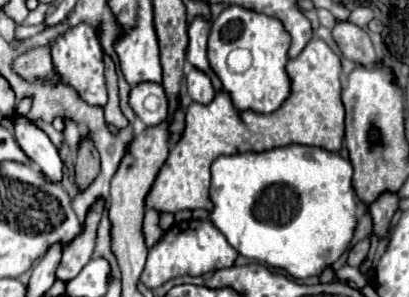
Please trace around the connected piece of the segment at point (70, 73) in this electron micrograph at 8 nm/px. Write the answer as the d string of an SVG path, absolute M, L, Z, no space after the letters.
M79 24L77 28L59 36L51 50L51 56L53 56L55 70L63 76L63 82L71 84L83 100L87 100L89 104L99 104L99 106L107 104L107 88L105 88L105 78L103 78L103 70L105 70L103 50L99 46L97 36L93 34L89 26Z

